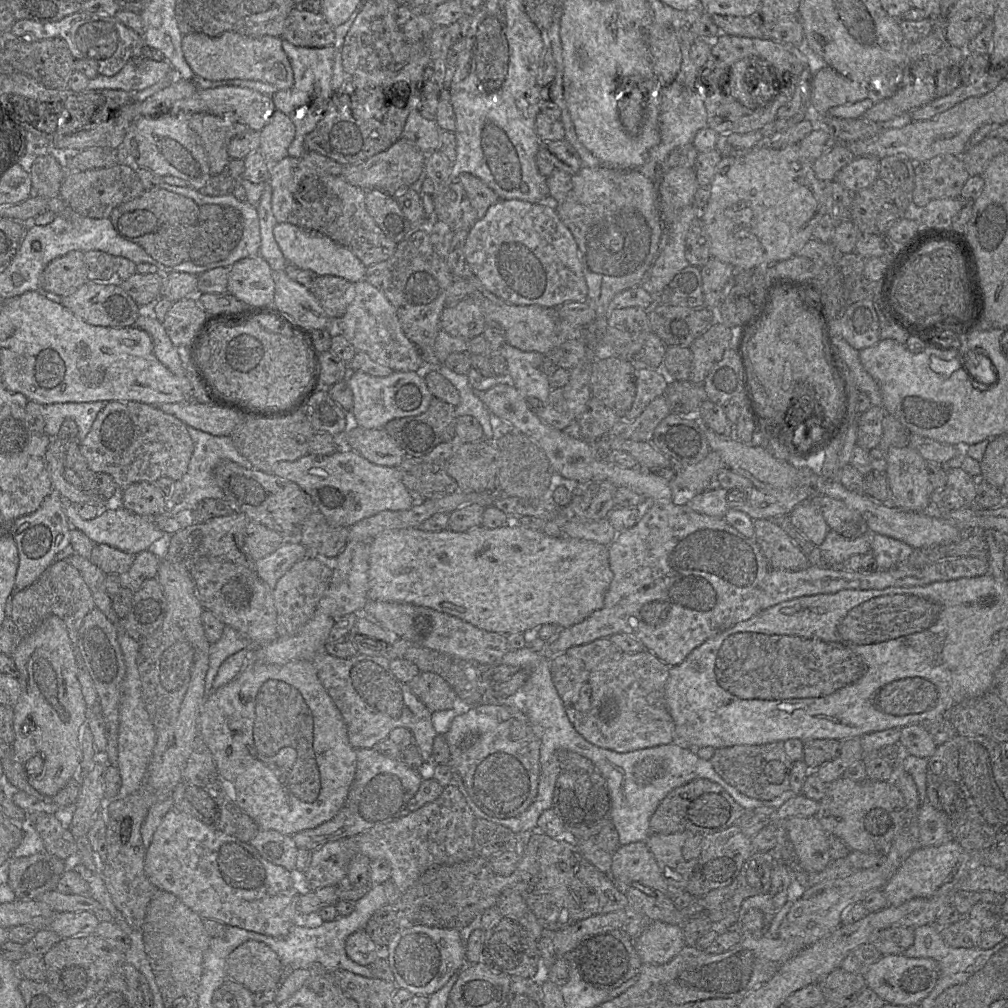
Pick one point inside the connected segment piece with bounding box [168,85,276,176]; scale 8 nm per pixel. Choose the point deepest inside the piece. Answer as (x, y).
(216, 115)

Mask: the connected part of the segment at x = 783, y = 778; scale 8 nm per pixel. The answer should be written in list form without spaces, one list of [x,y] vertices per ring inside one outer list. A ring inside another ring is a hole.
[[[783,742],[718,748],[709,761],[719,776],[750,798],[773,800],[791,790],[790,774],[793,762],[785,753]]]

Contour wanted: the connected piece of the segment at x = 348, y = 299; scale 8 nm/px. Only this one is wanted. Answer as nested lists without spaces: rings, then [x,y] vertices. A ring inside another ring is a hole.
[[[319,276],[313,294],[326,313],[333,320],[339,321],[354,298],[354,285],[341,277]]]

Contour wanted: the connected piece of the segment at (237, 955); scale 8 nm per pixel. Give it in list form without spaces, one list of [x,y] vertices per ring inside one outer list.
[[[249,940],[238,946],[229,954],[226,963],[227,977],[243,985],[252,993],[276,990],[288,971],[294,970],[296,969],[286,969],[271,948],[255,940]]]

